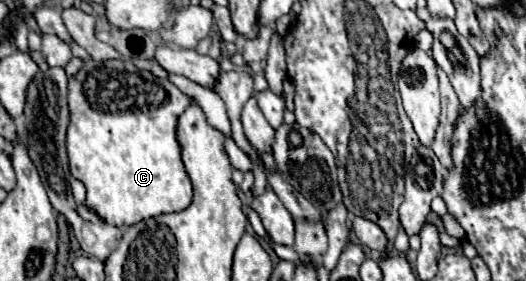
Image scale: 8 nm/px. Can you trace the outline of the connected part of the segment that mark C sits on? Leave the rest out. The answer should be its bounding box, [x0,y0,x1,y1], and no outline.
[69,59,193,227]

